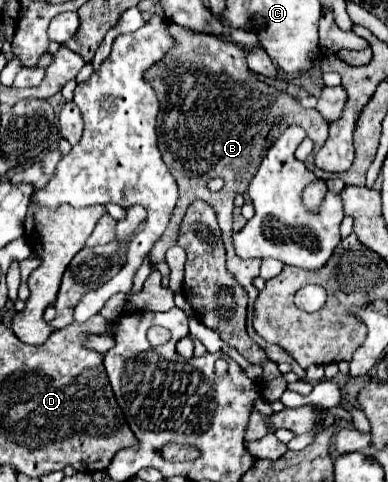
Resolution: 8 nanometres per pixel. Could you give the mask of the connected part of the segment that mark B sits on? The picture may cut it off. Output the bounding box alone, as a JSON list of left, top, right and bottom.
[146,24,328,376]

